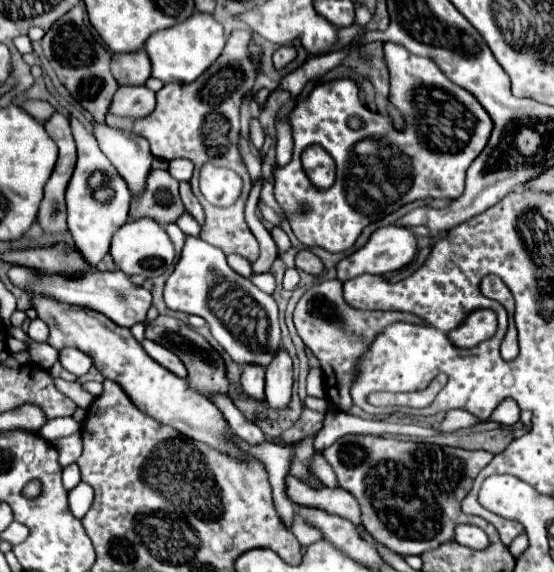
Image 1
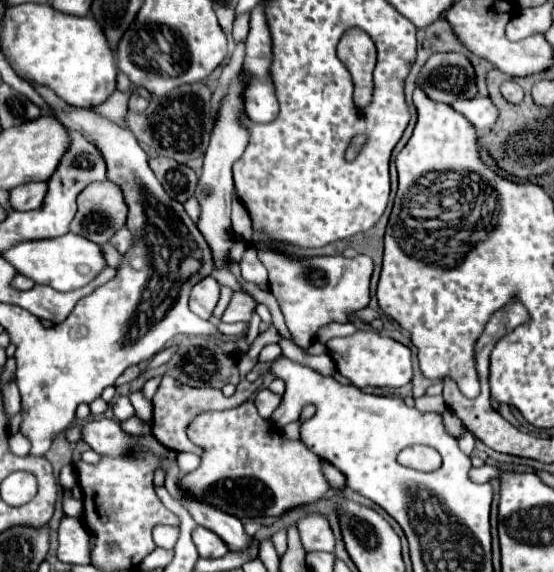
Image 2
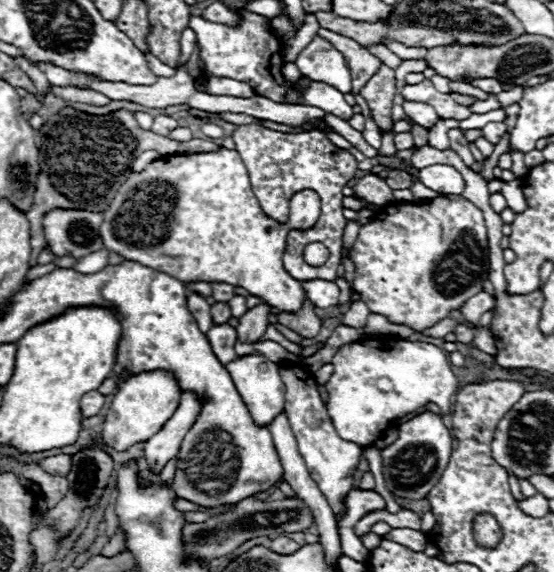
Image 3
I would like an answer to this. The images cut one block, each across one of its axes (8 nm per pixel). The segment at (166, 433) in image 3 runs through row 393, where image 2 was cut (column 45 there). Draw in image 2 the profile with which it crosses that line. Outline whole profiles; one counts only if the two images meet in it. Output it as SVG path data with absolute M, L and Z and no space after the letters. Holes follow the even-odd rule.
M32 182L28 186L16 186L16 190L10 192L10 206L20 212L40 208L44 194L46 194L46 182L36 182L36 184Z

